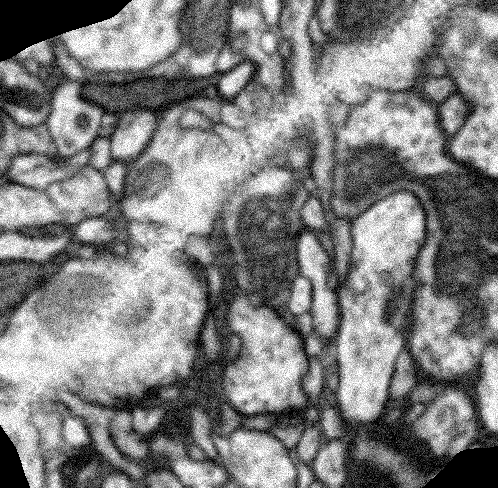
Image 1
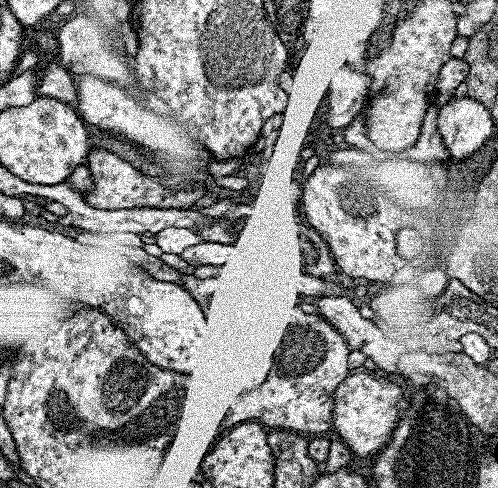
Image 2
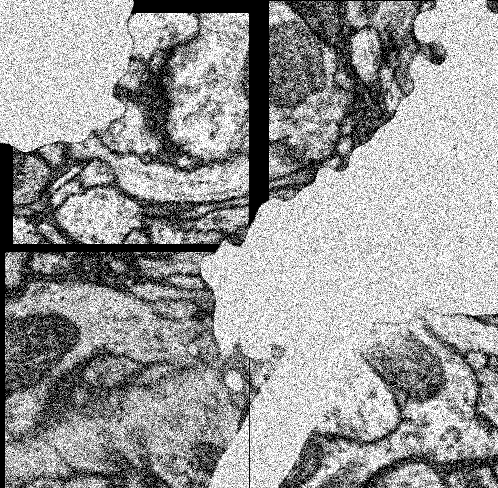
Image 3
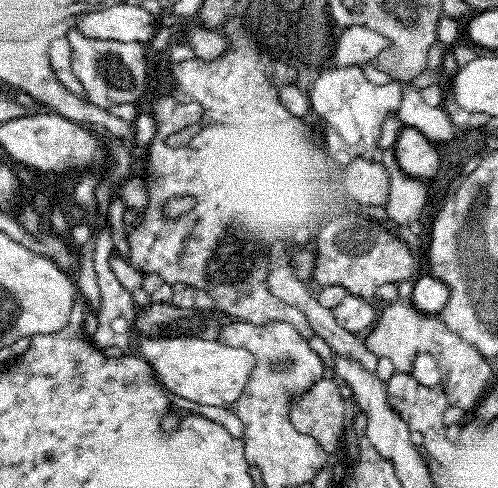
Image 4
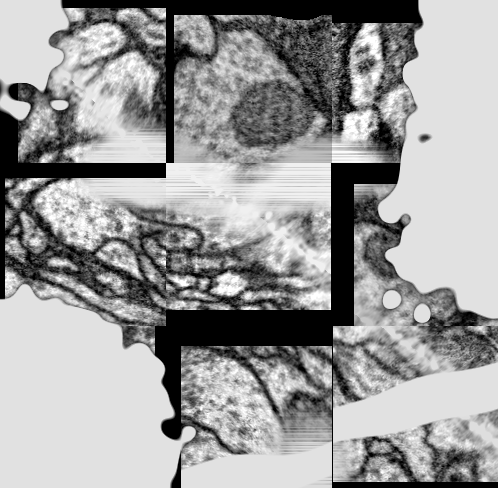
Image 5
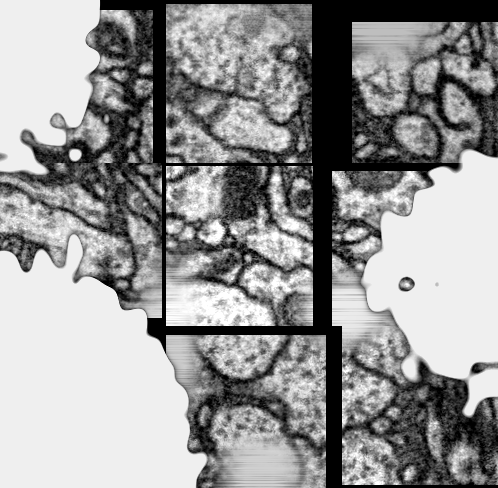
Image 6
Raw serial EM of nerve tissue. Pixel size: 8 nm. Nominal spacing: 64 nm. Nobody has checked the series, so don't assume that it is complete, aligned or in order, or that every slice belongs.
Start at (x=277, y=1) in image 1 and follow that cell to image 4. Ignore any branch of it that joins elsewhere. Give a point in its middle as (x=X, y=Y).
(x=424, y=368)

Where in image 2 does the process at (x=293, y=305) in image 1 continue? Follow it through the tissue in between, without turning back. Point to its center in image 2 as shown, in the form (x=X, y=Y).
(x=175, y=240)

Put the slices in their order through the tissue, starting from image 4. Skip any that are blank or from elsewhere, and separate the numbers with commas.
4, 6, 5, 3, 2, 1

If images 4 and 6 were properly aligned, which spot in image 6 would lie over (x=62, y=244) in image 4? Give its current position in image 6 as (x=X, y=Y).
(x=79, y=197)

